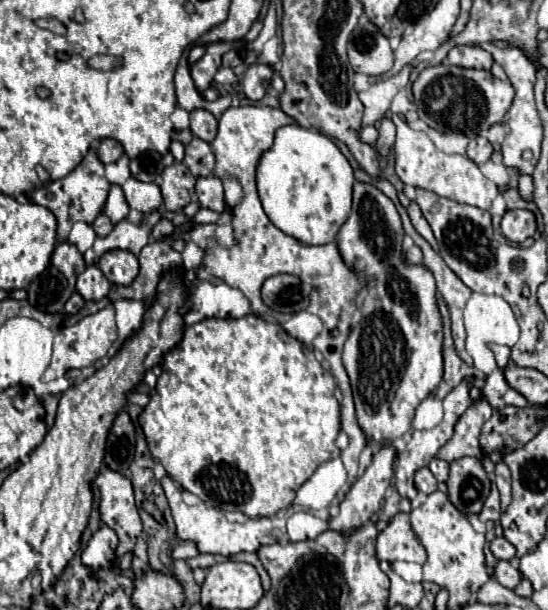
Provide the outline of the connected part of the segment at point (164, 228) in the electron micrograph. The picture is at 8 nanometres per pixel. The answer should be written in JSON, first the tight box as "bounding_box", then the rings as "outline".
{"bounding_box":[151,220,175,240],"outline":[[[161,220],[161,222],[157,222],[155,226],[153,226],[153,232],[151,232],[151,236],[155,238],[155,240],[161,240],[161,238],[167,238],[167,236],[171,236],[173,234],[173,230],[175,230],[175,226],[169,222],[169,220]]]}

